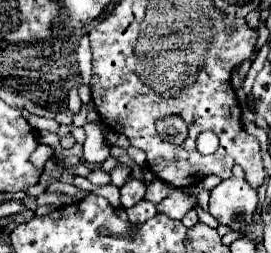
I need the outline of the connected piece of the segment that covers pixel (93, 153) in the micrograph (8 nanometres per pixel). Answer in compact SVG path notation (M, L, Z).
M100 122L86 124L84 130L86 130L86 142L84 142L84 158L86 158L86 162L90 166L102 164L110 156L110 148L104 144Z

